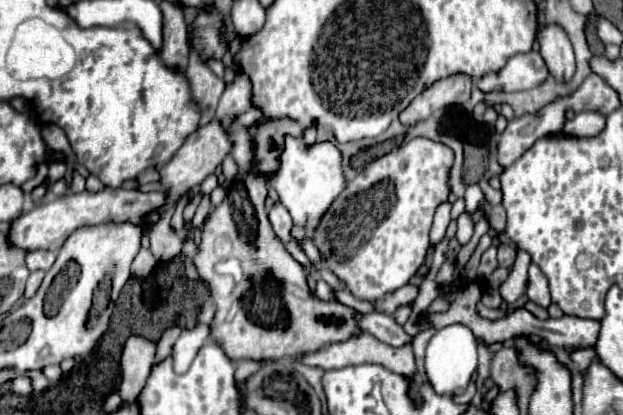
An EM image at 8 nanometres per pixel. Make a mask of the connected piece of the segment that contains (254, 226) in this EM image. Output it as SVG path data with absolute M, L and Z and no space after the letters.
M285 118L261 124L255 134L251 134L251 138L255 138L255 170L259 170L259 174L245 174L241 180L243 184L235 182L235 186L227 188L227 196L223 198L223 202L213 208L213 212L201 226L201 246L193 258L193 266L199 278L209 288L209 294L215 302L215 316L211 320L211 340L223 348L231 362L269 362L281 358L295 358L297 354L317 352L331 344L345 342L355 334L361 334L361 328L357 326L357 310L335 300L319 300L309 288L303 266L287 252L285 244L279 242L279 238L275 238L275 232L271 230L271 222L265 210L267 178L263 178L263 174L275 174L275 170L279 170L279 150L283 150L285 136L301 138L301 124Z

